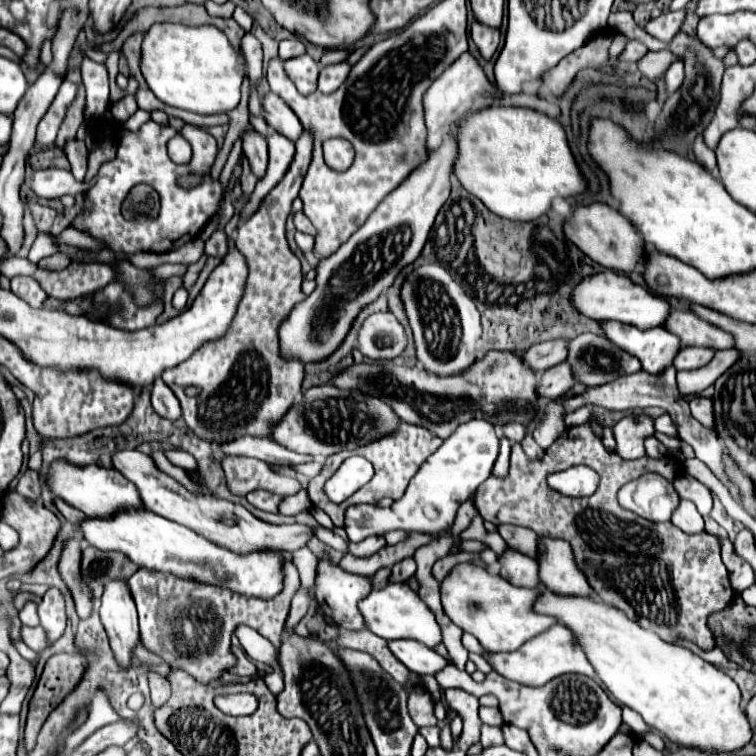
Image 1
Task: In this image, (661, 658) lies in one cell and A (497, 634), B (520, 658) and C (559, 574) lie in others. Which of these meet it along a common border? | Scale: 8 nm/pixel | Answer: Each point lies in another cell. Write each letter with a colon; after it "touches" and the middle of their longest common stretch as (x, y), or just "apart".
A: touches (540, 611)
B: touches (580, 646)
C: touches (566, 594)

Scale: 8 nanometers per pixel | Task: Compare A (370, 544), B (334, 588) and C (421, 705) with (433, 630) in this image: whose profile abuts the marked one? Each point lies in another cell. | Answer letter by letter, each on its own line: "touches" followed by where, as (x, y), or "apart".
A: apart
B: touches (360, 610)
C: apart

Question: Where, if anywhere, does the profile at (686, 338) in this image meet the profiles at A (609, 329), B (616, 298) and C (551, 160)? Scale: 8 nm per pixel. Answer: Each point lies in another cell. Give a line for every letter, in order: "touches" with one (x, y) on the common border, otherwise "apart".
A: touches (673, 334)
B: touches (667, 317)
C: apart

